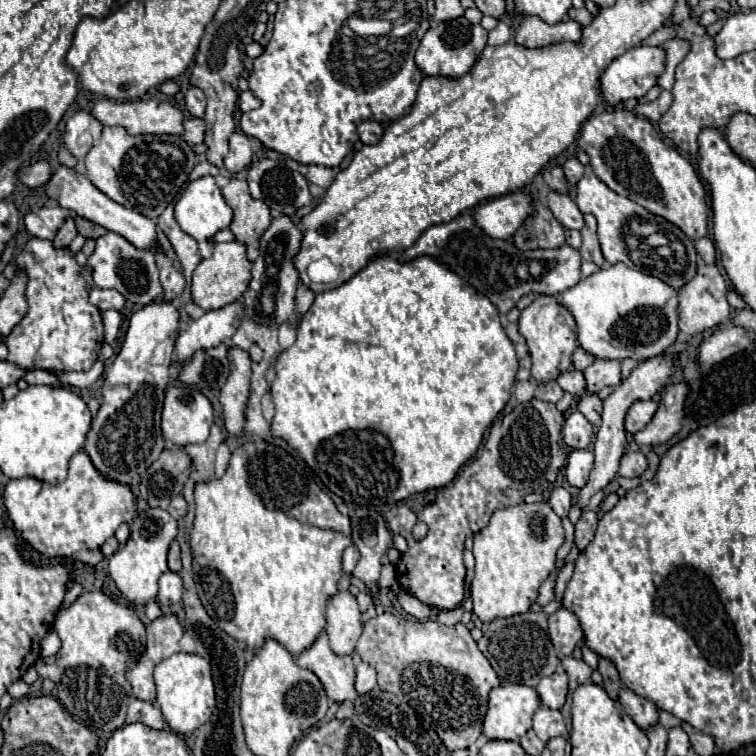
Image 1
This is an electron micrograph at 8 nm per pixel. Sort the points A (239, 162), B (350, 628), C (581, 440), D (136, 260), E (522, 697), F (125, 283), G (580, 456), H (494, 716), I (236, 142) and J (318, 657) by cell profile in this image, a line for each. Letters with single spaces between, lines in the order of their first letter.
A I
B
C
D F
E H
G
J

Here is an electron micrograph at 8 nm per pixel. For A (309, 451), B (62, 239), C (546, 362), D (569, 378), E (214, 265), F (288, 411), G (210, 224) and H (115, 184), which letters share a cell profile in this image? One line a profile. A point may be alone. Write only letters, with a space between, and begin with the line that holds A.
A F
B
C
D
E
G
H

